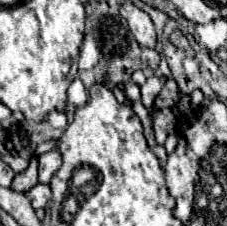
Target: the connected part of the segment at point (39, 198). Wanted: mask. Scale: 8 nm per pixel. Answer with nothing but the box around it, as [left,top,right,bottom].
[25,184,51,210]

